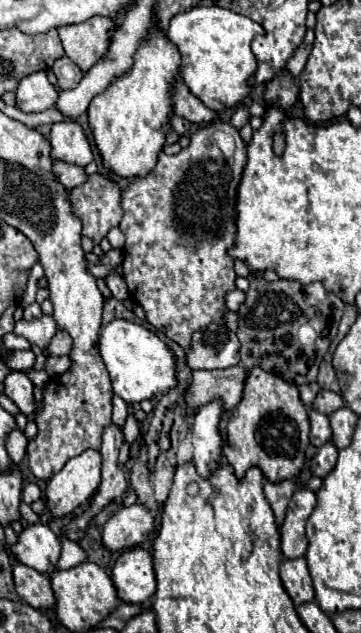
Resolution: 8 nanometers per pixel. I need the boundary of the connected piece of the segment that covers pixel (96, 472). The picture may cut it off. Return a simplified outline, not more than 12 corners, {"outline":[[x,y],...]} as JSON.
{"outline":[[88,449],[48,481],[52,517],[66,517],[100,483],[100,453]]}

